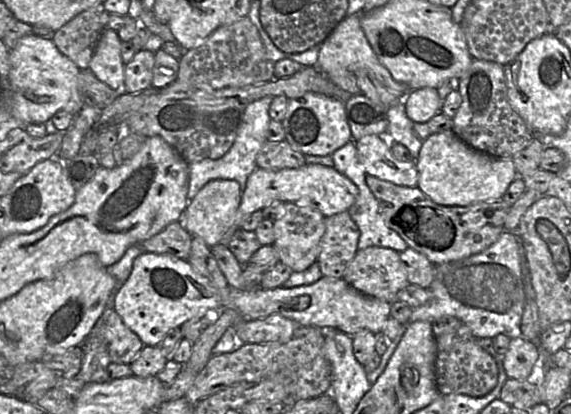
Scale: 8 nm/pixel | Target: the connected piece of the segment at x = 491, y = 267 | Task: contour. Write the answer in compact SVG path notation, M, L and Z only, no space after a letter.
M503 231L498 240L481 253L470 257L436 265L435 276L427 288L429 300L413 308L407 324L403 324L396 338L381 356L379 366L367 373L373 385L383 374L387 363L399 345L407 326L415 321L431 324L443 317L455 317L465 323L476 338L494 338L498 334L517 335L525 305L525 291L521 271L521 249L514 232Z

